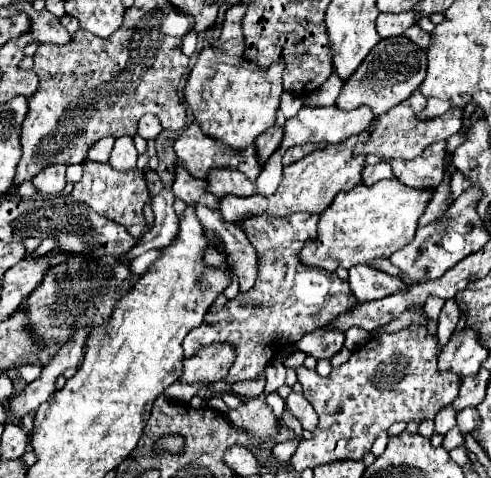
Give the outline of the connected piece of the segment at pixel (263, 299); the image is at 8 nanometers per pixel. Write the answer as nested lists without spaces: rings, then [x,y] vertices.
[[[297,212],[287,218],[255,216],[241,224],[253,248],[257,246],[257,282],[249,294],[239,292],[233,300],[223,294],[217,296],[205,314],[205,322],[197,326],[197,330],[191,330],[183,340],[185,358],[193,358],[203,346],[229,342],[235,350],[235,362],[229,368],[225,382],[255,380],[263,374],[259,372],[259,366],[267,366],[273,360],[273,342],[281,346],[295,344],[301,336],[309,334],[309,330],[317,330],[357,304],[349,284],[341,282],[337,274],[325,274],[325,270],[305,266],[297,260],[305,242],[317,234],[317,218],[317,214]]]

